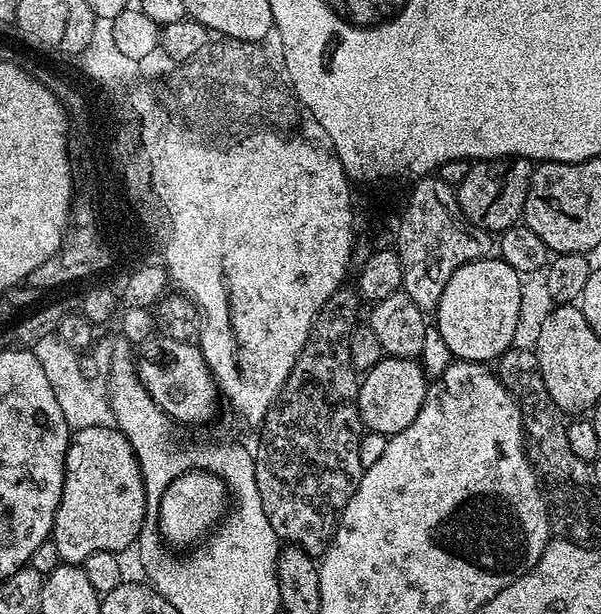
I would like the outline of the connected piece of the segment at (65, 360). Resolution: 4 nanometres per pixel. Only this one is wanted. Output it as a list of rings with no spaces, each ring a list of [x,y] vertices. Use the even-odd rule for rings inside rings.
[[[57,332],[47,334],[31,349],[44,369],[45,376],[53,387],[54,396],[57,397],[57,404],[64,413],[66,424],[72,431],[114,425],[115,417],[112,414],[108,387],[104,383],[99,384],[98,379],[90,379],[82,374],[78,353]]]

